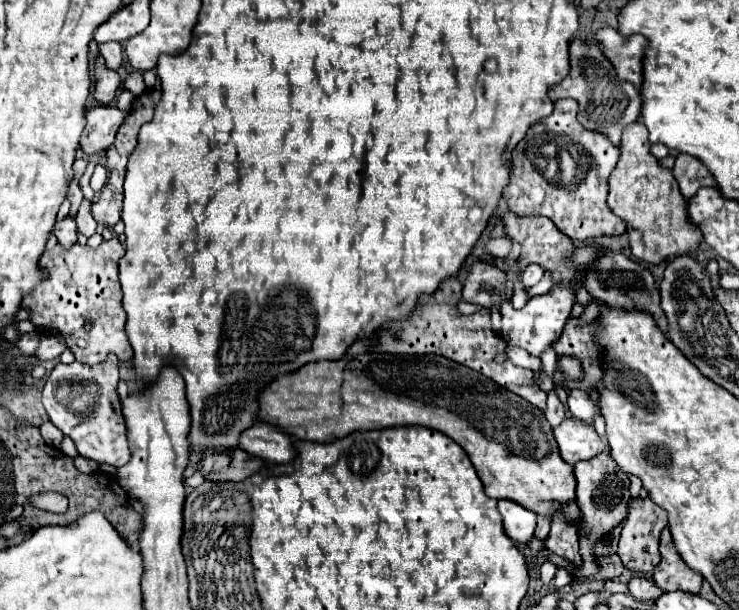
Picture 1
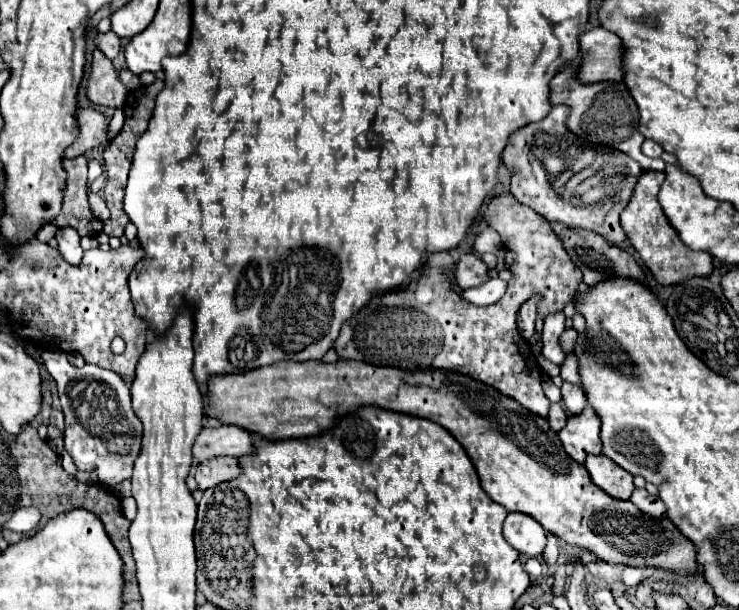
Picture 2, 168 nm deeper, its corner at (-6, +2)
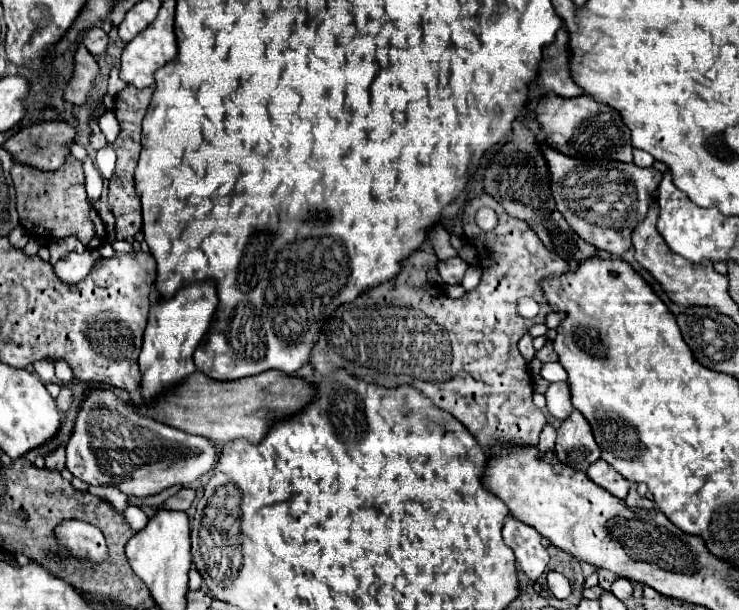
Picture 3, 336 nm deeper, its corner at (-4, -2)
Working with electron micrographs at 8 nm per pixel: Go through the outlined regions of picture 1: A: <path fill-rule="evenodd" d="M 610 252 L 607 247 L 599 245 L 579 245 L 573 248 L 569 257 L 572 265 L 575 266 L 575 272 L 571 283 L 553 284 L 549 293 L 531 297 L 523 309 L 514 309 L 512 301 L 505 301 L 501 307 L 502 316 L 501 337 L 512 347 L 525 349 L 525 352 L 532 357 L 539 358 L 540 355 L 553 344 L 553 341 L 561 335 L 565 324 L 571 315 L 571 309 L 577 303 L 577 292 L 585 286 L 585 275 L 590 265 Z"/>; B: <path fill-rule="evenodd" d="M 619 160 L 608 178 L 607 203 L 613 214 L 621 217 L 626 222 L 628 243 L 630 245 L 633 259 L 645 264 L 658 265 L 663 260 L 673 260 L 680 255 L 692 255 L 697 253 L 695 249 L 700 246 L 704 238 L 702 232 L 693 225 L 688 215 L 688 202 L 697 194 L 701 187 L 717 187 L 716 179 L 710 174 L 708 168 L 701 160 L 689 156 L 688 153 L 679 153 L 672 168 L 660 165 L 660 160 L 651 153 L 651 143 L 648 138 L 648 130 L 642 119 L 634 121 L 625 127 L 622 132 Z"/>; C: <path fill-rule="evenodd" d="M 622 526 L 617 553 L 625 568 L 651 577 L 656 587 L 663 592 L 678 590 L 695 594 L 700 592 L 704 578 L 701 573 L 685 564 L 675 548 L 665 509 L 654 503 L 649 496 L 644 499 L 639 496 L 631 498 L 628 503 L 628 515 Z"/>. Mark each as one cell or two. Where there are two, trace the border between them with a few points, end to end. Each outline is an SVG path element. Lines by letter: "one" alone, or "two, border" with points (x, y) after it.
A: one
B: two, border (672, 168), (672, 175), (677, 182), (681, 195), (687, 202)
C: two, border (667, 526), (660, 532), (658, 543), (659, 560), (651, 572), (651, 576)

